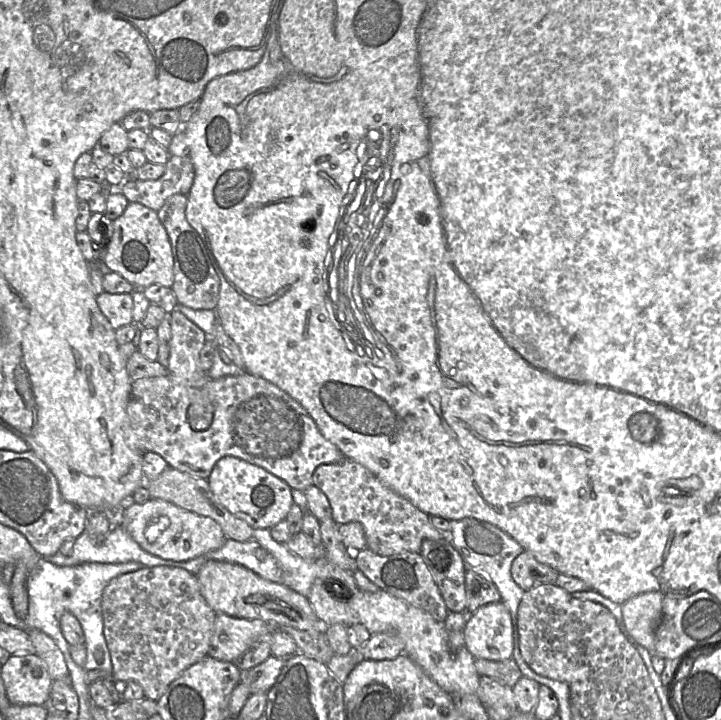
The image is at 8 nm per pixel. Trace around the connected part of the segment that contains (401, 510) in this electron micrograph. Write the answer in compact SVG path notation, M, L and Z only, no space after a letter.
M343 458L337 463L321 464L313 472L312 481L328 498L332 519L339 525L359 522L364 529L366 547L381 556L419 553L425 539L441 539L444 533L430 522L430 516L400 496L363 465Z

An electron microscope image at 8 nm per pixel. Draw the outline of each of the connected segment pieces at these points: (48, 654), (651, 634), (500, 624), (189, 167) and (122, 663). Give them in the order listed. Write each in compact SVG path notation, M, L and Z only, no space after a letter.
M27 629L35 654L38 655L47 665L48 673L53 681L70 681L69 671L64 656L48 635L37 629Z
M657 591L636 595L621 605L627 632L652 655L655 646L655 631L662 616L664 595Z
M502 601L478 608L464 629L465 646L475 659L506 661L513 656L513 625Z
M170 156L165 164L165 172L159 179L139 180L137 178L127 178L126 181L116 189L121 191L129 202L140 203L158 212L166 200L172 195L188 195L194 182L194 176L194 165L189 156Z
M166 565L143 567L136 571L121 574L111 579L102 592L101 610L104 620L104 636L112 660L112 678L118 684L120 684L120 687L123 684L132 681L140 684L144 690L145 697L154 701L158 701L166 692L168 686L174 680L176 680L188 667L190 667L191 665L195 664L196 662L208 655L211 638L214 632L215 620L218 614L210 608L210 606L203 598L195 574L183 568L169 567Z

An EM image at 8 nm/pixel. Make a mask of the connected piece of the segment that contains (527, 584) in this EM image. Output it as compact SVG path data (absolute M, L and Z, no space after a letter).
M525 550L513 560L511 565L512 579L523 591L542 584L554 584L559 574L549 565L538 562Z

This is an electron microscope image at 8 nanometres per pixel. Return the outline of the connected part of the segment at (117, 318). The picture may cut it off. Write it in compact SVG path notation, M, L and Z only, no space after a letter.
M103 292L97 296L98 305L116 330L133 322L133 298L131 293L110 294Z

